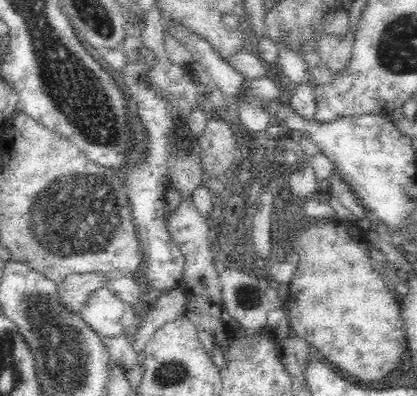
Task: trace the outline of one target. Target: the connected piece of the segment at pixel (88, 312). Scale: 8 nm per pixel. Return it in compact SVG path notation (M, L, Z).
M108 287L94 290L80 309L83 320L104 340L125 333L123 315L126 303Z

